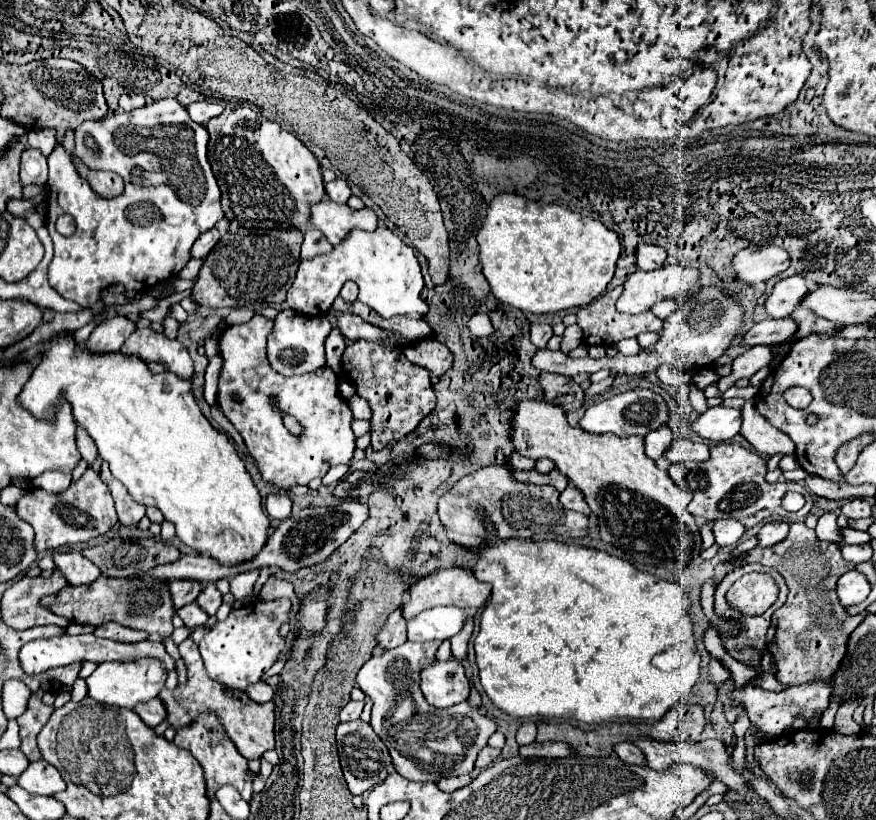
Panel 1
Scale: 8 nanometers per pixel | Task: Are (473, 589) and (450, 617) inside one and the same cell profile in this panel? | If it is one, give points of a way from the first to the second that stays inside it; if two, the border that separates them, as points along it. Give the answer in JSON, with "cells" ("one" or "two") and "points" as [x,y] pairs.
{"cells":"two","points":[[408,621],[414,620],[415,616],[418,616],[421,612],[426,612],[429,608],[436,608],[439,606],[456,606],[471,611]]}

